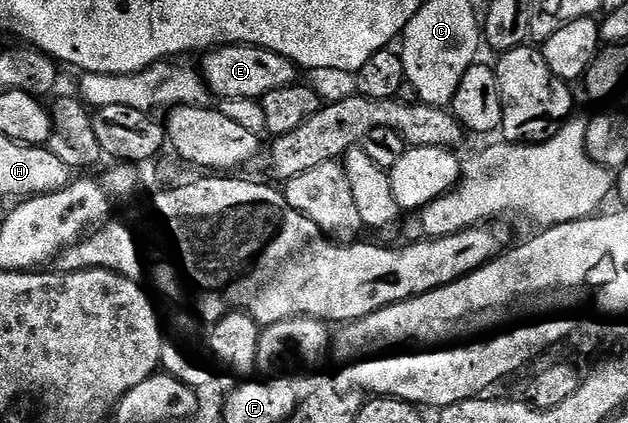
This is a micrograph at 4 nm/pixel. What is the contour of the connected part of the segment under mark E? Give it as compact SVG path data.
M226 44L222 48L213 48L203 53L198 71L208 85L209 93L223 100L259 101L272 89L297 83L298 69L292 61L265 48L256 48L252 44Z

